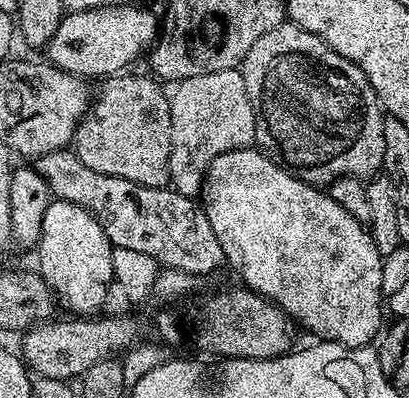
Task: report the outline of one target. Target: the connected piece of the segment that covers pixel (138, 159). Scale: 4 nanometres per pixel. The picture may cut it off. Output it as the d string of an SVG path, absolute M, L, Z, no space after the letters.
M118 73L106 78L101 92L96 92L91 106L77 126L75 150L79 161L95 173L107 173L111 177L123 177L148 187L163 187L169 183L169 162L171 161L171 113L169 95L156 78L145 75Z

